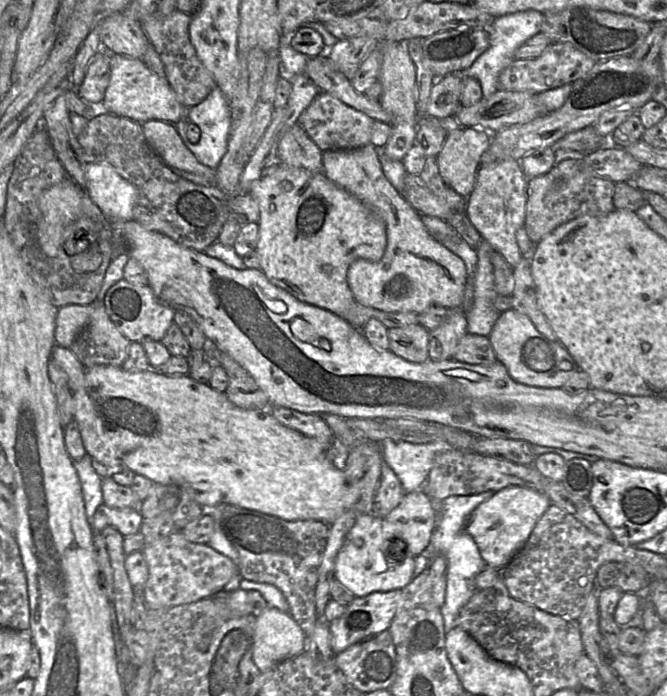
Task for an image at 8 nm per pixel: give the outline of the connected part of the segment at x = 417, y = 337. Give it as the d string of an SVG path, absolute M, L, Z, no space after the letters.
M420 324L388 329L389 350L414 363L429 359L429 331Z

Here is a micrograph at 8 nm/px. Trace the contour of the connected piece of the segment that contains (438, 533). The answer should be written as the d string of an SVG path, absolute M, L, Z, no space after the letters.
M485 491L479 494L450 496L439 502L437 523L428 548L423 554L415 557L413 578L429 567L434 556L441 554L447 560L445 600L440 608L445 632L449 632L456 627L460 610L476 592L475 576L487 565L481 557L475 541L465 530L466 523L472 512L495 493Z

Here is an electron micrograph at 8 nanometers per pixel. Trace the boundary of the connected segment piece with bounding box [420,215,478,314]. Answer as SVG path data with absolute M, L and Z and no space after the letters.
M420 215L420 219L429 234L437 242L461 258L466 266L467 281L461 306L466 314L474 299L474 279L478 262L476 251L445 220L427 215Z

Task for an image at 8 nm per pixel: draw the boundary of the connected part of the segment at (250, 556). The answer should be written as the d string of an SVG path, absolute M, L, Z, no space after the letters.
M220 503L202 506L202 515L210 515L214 522L220 524L221 530L239 553L240 576L254 582L268 583L276 586L285 596L289 604L289 614L302 629L306 649L310 646L310 638L317 622L316 587L329 535L329 525L317 520L287 521L255 510L242 508L233 504Z

